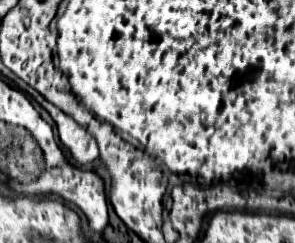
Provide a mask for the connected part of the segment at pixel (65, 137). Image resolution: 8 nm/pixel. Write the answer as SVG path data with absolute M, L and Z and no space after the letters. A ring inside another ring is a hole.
M44 102L44 108L48 108L52 120L56 122L60 142L70 150L74 160L78 164L94 162L98 158L98 144L96 144L94 136L90 132L86 132L82 126L78 126L74 122L74 118L70 118L62 110L58 110L54 104Z

